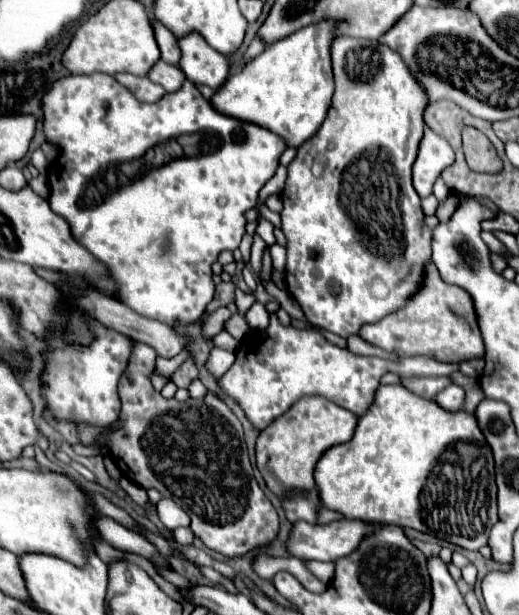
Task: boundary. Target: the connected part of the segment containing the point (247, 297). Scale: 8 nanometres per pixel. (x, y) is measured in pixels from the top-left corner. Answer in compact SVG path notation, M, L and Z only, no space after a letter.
M236 288L235 302L237 311L240 314L246 314L246 310L256 302L256 296L250 294L250 292L243 292L239 288Z

